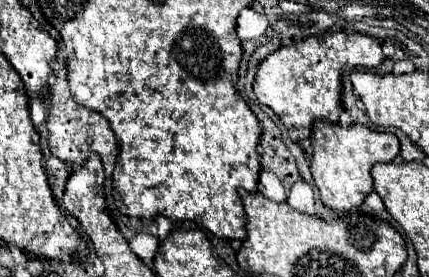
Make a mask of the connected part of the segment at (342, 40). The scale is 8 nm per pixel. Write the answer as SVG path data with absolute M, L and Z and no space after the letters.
M326 31L294 41L292 45L282 45L260 61L254 79L254 95L276 113L292 141L302 141L312 133L316 119L334 123L344 111L340 99L342 73L352 67L378 67L382 61L384 53L378 39L362 33Z

